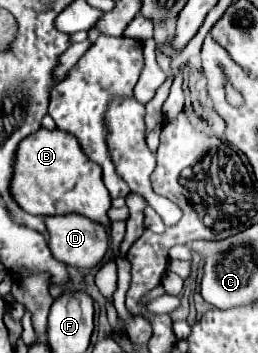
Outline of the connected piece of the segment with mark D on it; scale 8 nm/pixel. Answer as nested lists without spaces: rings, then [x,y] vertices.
[[[65,213],[65,215],[47,215],[43,217],[47,227],[47,245],[55,259],[59,259],[65,265],[81,267],[81,269],[93,269],[99,265],[109,249],[109,235],[107,229],[101,223],[95,223],[87,217],[81,217],[77,213]]]

